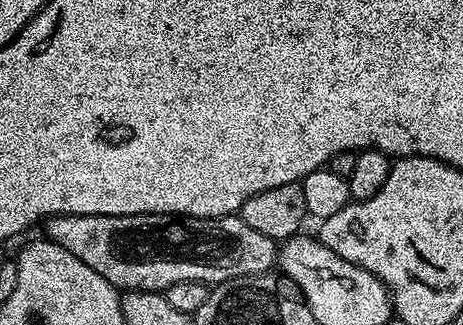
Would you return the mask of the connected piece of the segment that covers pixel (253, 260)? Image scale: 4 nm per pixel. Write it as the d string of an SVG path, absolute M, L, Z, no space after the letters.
M240 214L224 215L218 219L200 219L190 215L50 215L44 220L44 223L44 238L50 239L52 243L58 243L60 247L67 249L67 253L79 257L83 261L83 265L91 265L91 269L95 269L95 273L99 273L108 283L112 283L119 289L159 291L163 293L171 285L183 281L199 281L206 285L216 285L239 275L259 275L268 272L272 268L269 266L272 263L274 266L279 255L274 240L268 239L263 233L255 233L255 229L251 229L251 225L247 225L241 219Z

